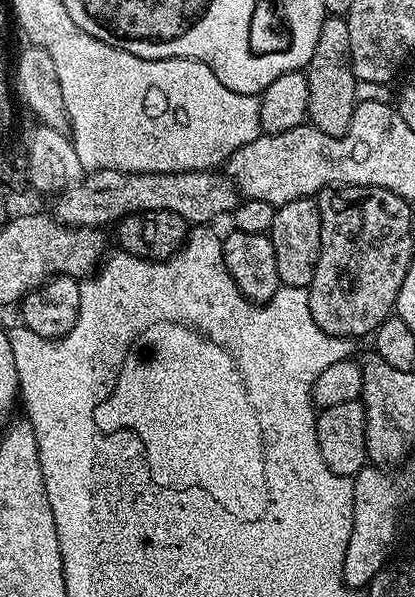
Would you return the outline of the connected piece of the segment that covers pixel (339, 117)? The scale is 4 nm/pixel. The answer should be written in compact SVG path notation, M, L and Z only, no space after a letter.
M327 17L323 21L320 37L316 41L316 49L310 58L310 66L305 72L305 77L308 81L309 122L324 133L341 137L350 127L358 97L345 18Z

